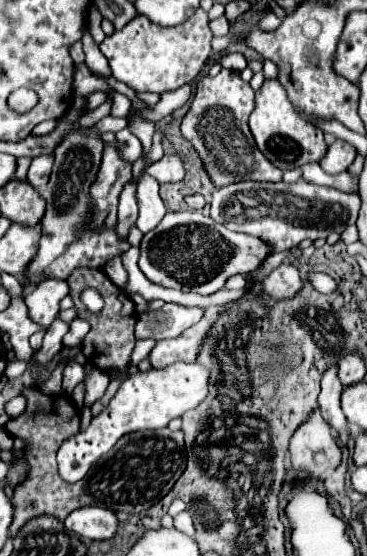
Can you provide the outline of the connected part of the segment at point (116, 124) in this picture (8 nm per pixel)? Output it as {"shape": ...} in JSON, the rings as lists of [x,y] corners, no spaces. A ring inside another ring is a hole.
{"shape":[[[103,117],[101,121],[97,121],[97,125],[95,125],[95,129],[99,131],[99,133],[105,133],[105,131],[113,131],[113,133],[117,133],[117,131],[121,131],[121,129],[125,129],[127,127],[127,117]]]}

